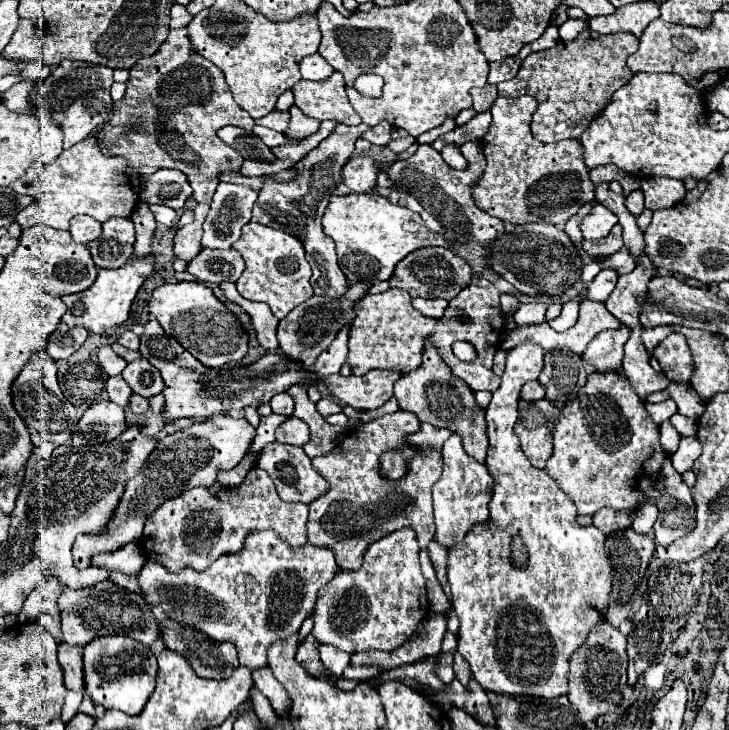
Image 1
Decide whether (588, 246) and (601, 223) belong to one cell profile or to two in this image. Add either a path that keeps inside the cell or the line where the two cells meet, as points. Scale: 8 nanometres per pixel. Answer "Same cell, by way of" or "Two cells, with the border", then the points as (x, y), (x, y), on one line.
Two cells, with the border (584, 239), (594, 240), (605, 238), (605, 236), (608, 236), (609, 232), (611, 232), (611, 230), (618, 223)

